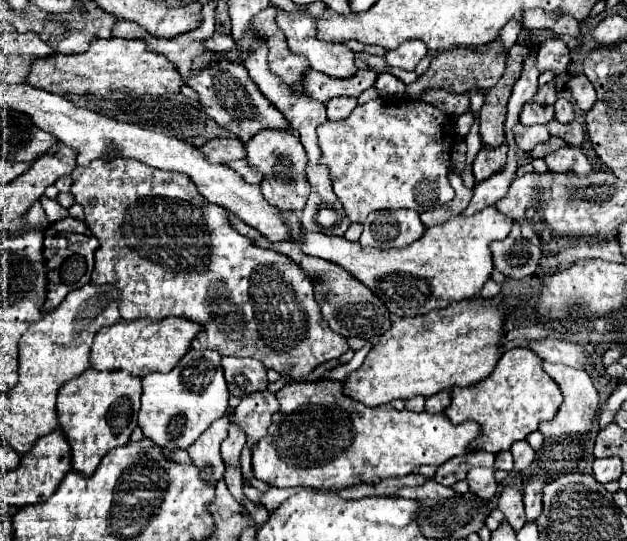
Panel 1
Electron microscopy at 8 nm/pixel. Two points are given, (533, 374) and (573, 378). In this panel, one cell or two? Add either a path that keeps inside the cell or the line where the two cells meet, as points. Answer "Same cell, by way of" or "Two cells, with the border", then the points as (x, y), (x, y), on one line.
Two cells, with the border (538, 430), (541, 423), (552, 421), (552, 418), (555, 418), (559, 407), (562, 407), (564, 401), (561, 388), (544, 370), (544, 362)

